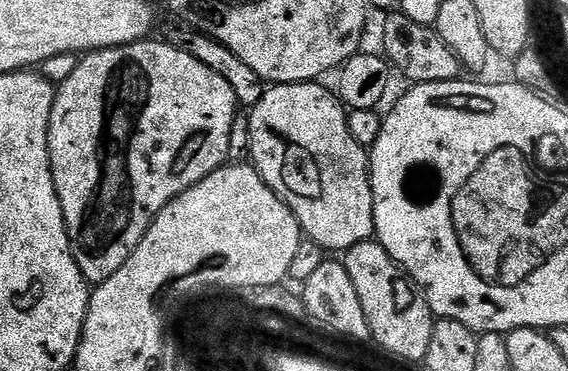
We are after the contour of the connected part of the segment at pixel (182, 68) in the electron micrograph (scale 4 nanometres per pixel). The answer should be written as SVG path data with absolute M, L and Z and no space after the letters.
M145 39L136 41L133 45L97 49L94 53L83 54L77 60L70 79L66 79L57 88L54 107L50 111L48 154L50 155L54 187L58 191L58 199L62 203L62 215L68 228L72 254L82 275L92 287L101 285L106 279L110 279L110 275L114 275L114 271L118 271L118 267L122 267L122 263L126 263L126 259L130 259L134 247L138 247L138 243L142 243L150 223L154 223L154 219L160 214L162 207L169 205L174 198L182 195L182 191L194 187L194 183L206 179L206 175L210 175L229 160L231 125L238 114L238 102L234 91L230 91L230 83L226 83L226 79L222 79L222 75L210 71L210 67L206 67L206 63L198 63L198 59L194 59L194 55L186 55L186 51L175 49L167 40L152 40Z

